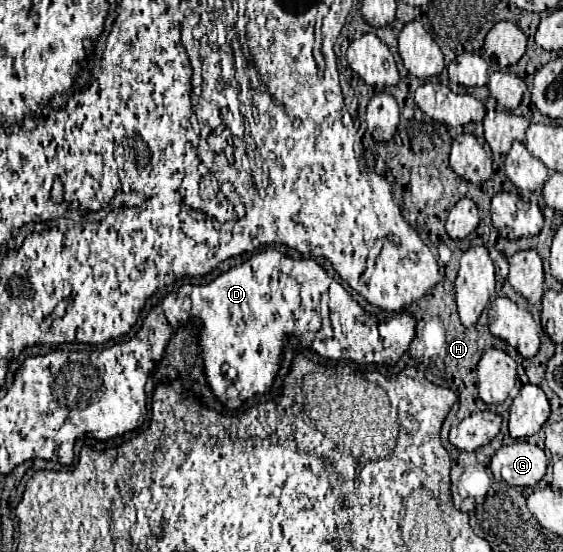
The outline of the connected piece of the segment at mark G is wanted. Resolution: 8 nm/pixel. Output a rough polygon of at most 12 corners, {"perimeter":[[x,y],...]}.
{"perimeter":[[517,441],[491,457],[511,487],[533,487],[547,469],[541,447]]}

